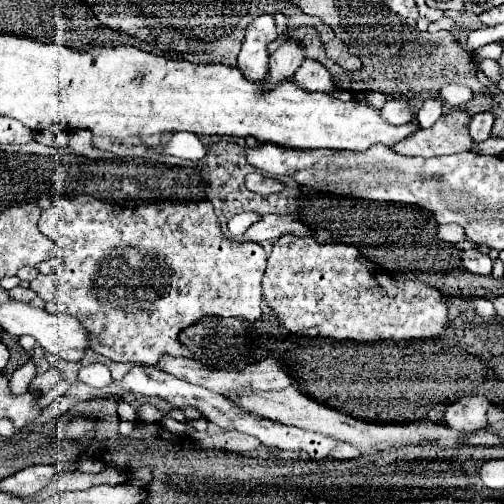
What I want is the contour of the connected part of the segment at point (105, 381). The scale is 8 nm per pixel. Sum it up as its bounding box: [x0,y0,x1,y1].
[78,363,112,388]

